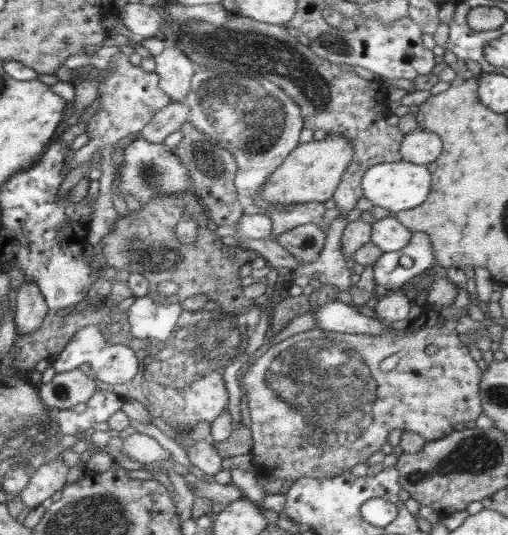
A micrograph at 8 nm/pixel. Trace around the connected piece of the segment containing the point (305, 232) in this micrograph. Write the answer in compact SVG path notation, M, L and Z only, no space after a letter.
M307 223L275 236L275 241L293 254L301 265L311 265L319 260L319 252L325 246L326 233L319 225Z

